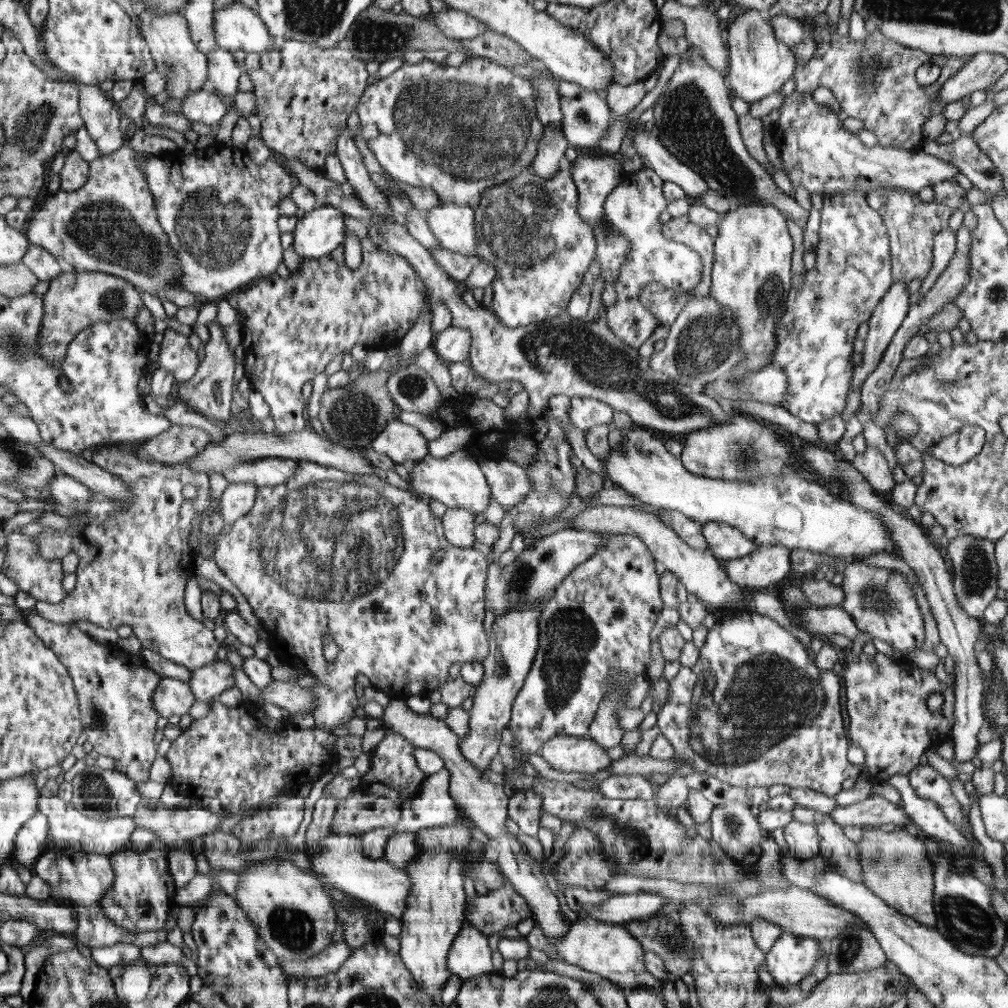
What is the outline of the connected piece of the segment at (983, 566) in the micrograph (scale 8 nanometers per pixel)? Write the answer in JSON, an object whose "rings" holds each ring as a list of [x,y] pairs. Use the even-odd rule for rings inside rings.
{"rings":[[[960,536],[950,541],[946,552],[952,561],[952,572],[954,577],[952,587],[954,587],[954,597],[958,605],[968,613],[968,616],[979,619],[983,616],[984,610],[995,600],[998,590],[998,566],[995,560],[996,545],[990,540],[982,538],[972,538],[972,536]]]}

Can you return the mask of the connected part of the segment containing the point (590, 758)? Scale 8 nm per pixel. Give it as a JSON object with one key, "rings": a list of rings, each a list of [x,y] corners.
{"rings":[[[560,735],[544,743],[539,753],[550,768],[560,772],[596,774],[613,761],[606,748],[588,737]]]}

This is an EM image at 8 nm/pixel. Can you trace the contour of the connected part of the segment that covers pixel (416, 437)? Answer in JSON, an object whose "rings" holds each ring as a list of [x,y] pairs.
{"rings":[[[394,418],[371,442],[370,447],[378,454],[388,456],[395,463],[417,463],[429,454],[429,441],[420,429]]]}

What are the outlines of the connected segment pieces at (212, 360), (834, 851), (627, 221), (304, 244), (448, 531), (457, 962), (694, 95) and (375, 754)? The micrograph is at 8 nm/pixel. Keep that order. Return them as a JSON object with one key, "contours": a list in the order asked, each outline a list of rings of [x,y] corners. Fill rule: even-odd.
{"contours":[[[[217,321],[207,325],[210,341],[206,345],[206,356],[198,367],[197,373],[189,380],[179,384],[178,396],[195,412],[206,416],[209,420],[219,423],[230,420],[230,405],[232,400],[232,384],[236,374],[236,357],[234,350],[230,351],[222,333],[222,326]]],[[[795,806],[790,812],[794,821],[816,827],[820,837],[819,852],[828,865],[834,865],[842,876],[863,882],[863,868],[857,844],[846,836],[844,829],[828,813]]],[[[643,166],[639,172],[633,172],[615,190],[612,190],[612,193],[604,201],[602,216],[605,220],[612,222],[630,241],[627,261],[620,268],[618,278],[616,278],[615,282],[618,299],[615,305],[607,308],[607,319],[605,322],[611,328],[611,331],[615,332],[617,337],[628,343],[628,346],[635,347],[636,349],[639,349],[659,326],[654,315],[646,306],[642,306],[640,302],[639,294],[641,288],[650,283],[664,283],[676,293],[682,293],[688,296],[700,282],[702,268],[704,268],[700,255],[695,248],[688,246],[684,242],[668,239],[663,234],[663,225],[658,218],[666,210],[669,202],[663,195],[662,185],[664,185],[664,181],[654,173],[654,170],[650,169]]],[[[330,205],[316,206],[298,219],[292,233],[294,252],[301,260],[326,257],[347,238],[344,212]]],[[[448,507],[441,518],[446,541],[457,548],[473,548],[476,541],[474,519],[474,512],[467,508]]],[[[464,925],[449,953],[452,974],[457,974],[464,982],[467,978],[490,972],[492,961],[488,936],[472,925]]],[[[695,55],[678,64],[674,76],[665,86],[662,98],[654,106],[653,133],[663,143],[667,151],[674,155],[682,164],[694,170],[707,184],[709,189],[724,195],[735,207],[750,206],[755,202],[765,202],[777,208],[786,218],[791,218],[796,226],[804,228],[809,219],[809,212],[796,203],[794,196],[788,196],[775,184],[765,168],[748,152],[744,144],[738,116],[732,109],[732,92],[726,87],[726,78],[719,71],[710,67],[705,58]]],[[[388,730],[368,758],[370,770],[364,776],[359,776],[359,786],[356,788],[360,793],[384,797],[399,809],[404,803],[414,800],[414,797],[421,792],[428,776],[418,765],[416,747],[401,734],[394,730]]]]}

